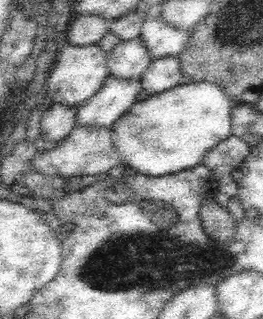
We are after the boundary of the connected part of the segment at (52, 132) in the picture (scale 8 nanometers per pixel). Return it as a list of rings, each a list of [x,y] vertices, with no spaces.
[[[51,103],[43,109],[40,121],[40,137],[45,141],[59,142],[69,136],[77,125],[77,107]]]

